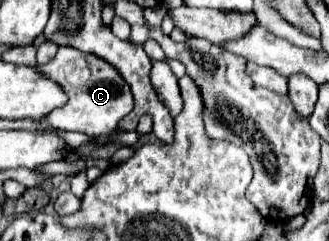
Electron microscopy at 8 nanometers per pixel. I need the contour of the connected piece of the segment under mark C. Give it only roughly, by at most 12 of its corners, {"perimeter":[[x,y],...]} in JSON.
{"perimeter":[[59,46],[37,68],[69,96],[57,130],[111,134],[133,94],[111,64]]}

